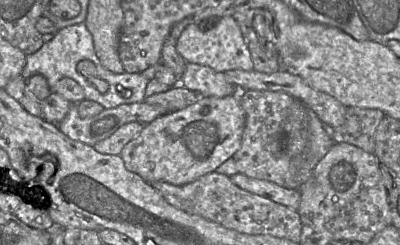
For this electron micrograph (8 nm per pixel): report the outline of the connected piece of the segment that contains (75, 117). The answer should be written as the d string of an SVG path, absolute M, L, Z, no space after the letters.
M143 101L122 104L116 108L104 109L98 115L81 118L77 104L72 104L68 114L58 123L58 128L72 140L94 146L124 124L139 122L146 125L164 114L166 111L163 107Z

